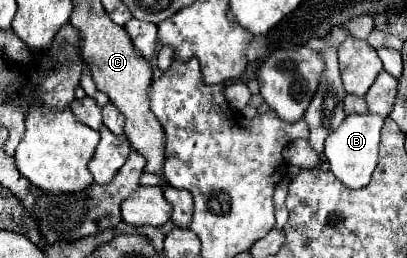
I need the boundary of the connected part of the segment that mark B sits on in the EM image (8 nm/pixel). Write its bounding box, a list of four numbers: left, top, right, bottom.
[325,114,383,188]

